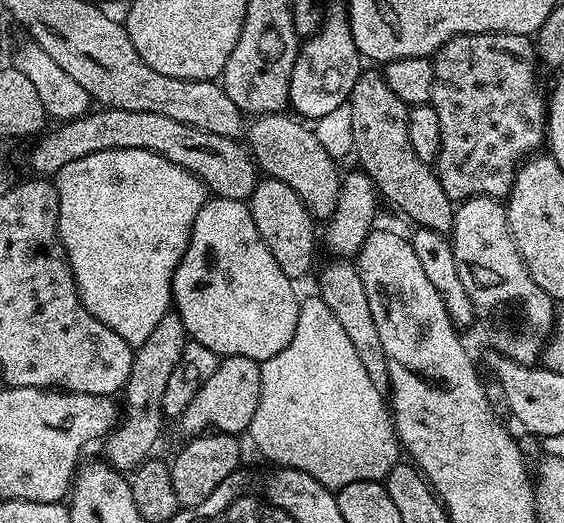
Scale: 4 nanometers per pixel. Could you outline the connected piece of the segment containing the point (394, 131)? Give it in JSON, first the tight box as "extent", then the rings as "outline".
{"extent":[348,70,455,234],"outline":[[[363,70],[356,78],[348,101],[352,110],[353,155],[358,156],[357,167],[370,173],[379,197],[395,204],[419,228],[449,234],[454,229],[455,201],[444,194],[437,171],[420,162],[412,142],[408,142],[408,114],[410,108],[388,86],[381,71]]]}

